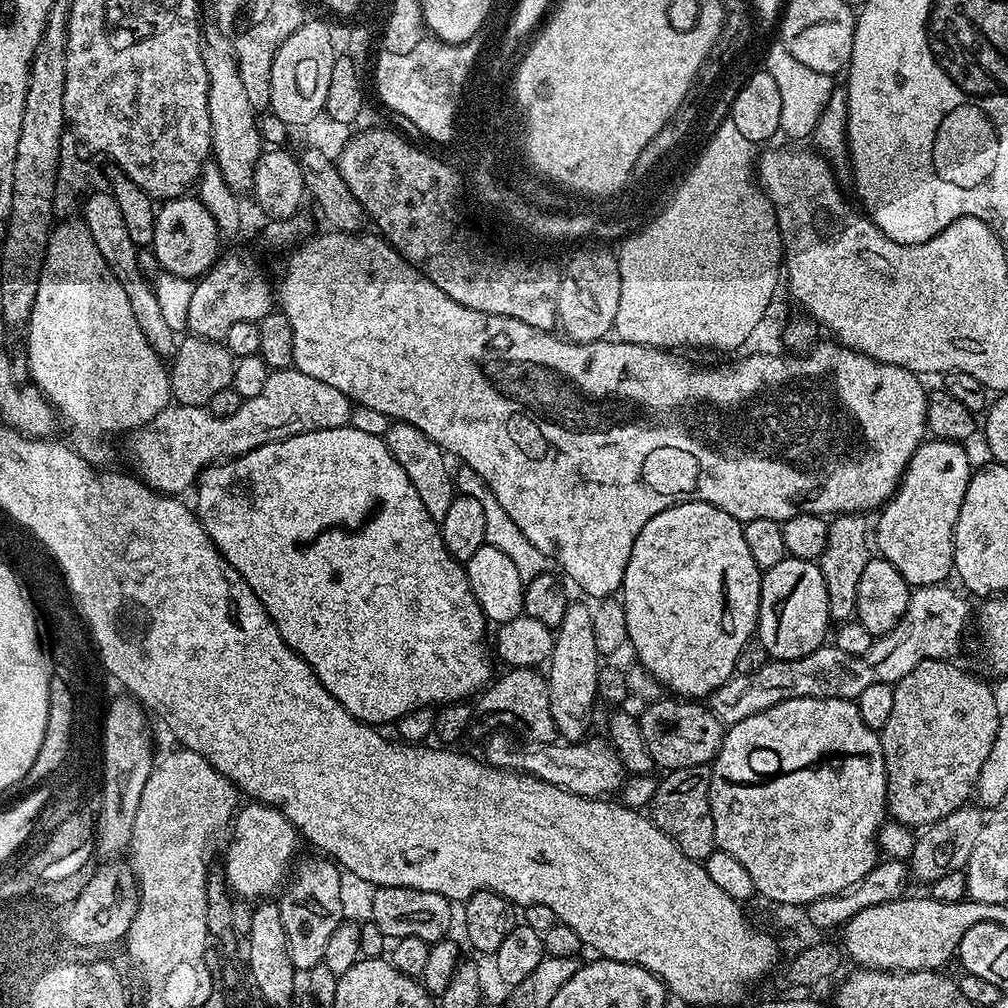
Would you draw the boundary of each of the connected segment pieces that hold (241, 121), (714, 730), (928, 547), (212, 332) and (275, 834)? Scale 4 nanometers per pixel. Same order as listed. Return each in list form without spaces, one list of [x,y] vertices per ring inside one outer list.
[[[212,44],[203,49],[204,65],[208,71],[208,109],[212,123],[212,151],[214,163],[222,170],[222,178],[238,194],[251,189],[256,163],[260,160],[262,139],[257,113],[242,90],[242,78],[238,74],[236,58],[227,47]]]
[[[661,698],[649,703],[644,713],[639,713],[642,738],[646,738],[646,750],[650,750],[650,758],[657,769],[671,770],[685,768],[686,766],[698,766],[699,764],[711,765],[715,760],[718,750],[724,741],[725,725],[703,703],[689,702],[684,698]]]
[[[925,439],[920,449],[910,458],[904,477],[896,487],[896,493],[887,504],[879,509],[876,524],[874,520],[874,548],[902,578],[913,588],[925,588],[931,584],[943,584],[953,575],[954,530],[958,514],[962,510],[962,498],[966,498],[966,486],[974,471],[974,464],[968,461],[968,452],[963,443],[954,440]]]
[[[232,252],[221,255],[216,263],[194,283],[194,295],[190,298],[190,314],[187,331],[203,340],[223,341],[224,335],[238,322],[255,324],[266,318],[274,310],[274,288],[268,285],[264,272],[244,252]]]
[[[248,802],[243,808],[244,805],[231,821],[232,841],[228,844],[228,853],[224,856],[222,869],[229,889],[237,897],[249,902],[260,902],[271,897],[268,895],[272,891],[275,893],[285,883],[297,859],[298,833],[295,826],[270,804]]]

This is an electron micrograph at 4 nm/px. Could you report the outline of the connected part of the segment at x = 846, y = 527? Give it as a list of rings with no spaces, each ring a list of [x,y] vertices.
[[[841,514],[828,520],[826,550],[821,554],[818,563],[826,582],[828,618],[837,625],[845,624],[856,615],[858,581],[861,580],[862,570],[866,570],[866,562],[870,559],[870,524],[864,520],[867,519],[860,514]]]

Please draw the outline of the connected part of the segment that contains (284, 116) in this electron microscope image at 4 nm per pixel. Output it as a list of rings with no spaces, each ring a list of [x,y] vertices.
[[[307,19],[289,38],[283,40],[271,66],[271,113],[289,128],[309,127],[324,112],[327,91],[330,88],[328,76],[334,68],[330,42],[322,20]]]

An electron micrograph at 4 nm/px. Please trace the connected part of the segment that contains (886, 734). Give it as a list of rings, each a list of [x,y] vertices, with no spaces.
[[[951,659],[923,660],[921,664],[914,666],[914,670],[910,670],[910,674],[906,674],[906,678],[902,678],[895,684],[894,706],[890,710],[890,718],[886,722],[886,726],[879,729],[880,745],[882,746],[882,754],[886,762],[886,774],[888,775],[888,816],[913,830],[927,828],[928,825],[946,818],[946,814],[954,814],[954,810],[965,807],[973,799],[978,774],[982,774],[982,762],[986,762],[987,756],[990,755],[990,748],[994,746],[994,738],[998,734],[1002,705],[996,701],[991,686],[986,681],[971,676],[966,669],[959,668],[958,665],[952,663],[956,662]]]

